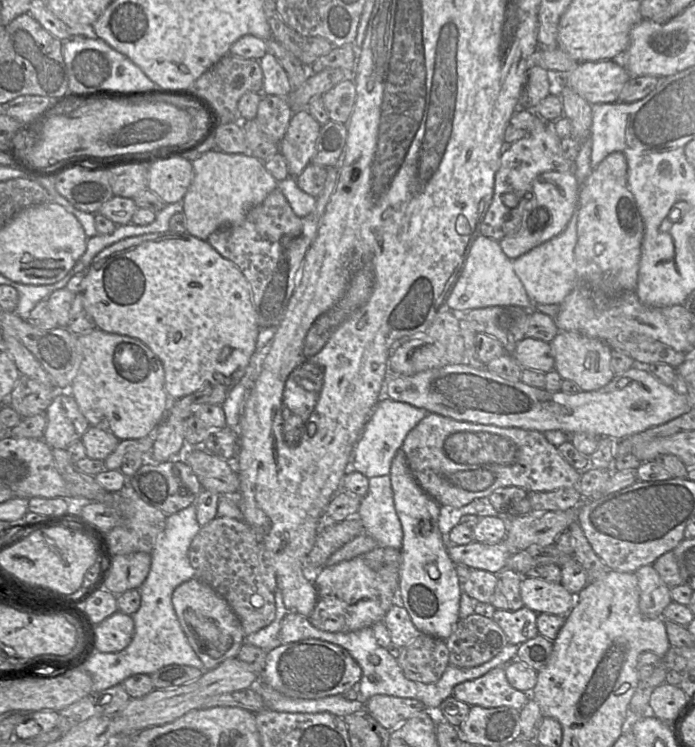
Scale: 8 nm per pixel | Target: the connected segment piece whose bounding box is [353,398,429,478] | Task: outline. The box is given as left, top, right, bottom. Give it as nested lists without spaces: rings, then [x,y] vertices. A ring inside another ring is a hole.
[[[384,398],[377,404],[373,416],[367,420],[353,451],[353,470],[367,478],[390,475],[392,460],[401,449],[407,434],[429,414],[423,408]]]

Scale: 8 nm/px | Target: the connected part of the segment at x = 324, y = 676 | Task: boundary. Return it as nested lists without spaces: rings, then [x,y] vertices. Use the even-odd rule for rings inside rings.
[[[314,638],[282,643],[267,651],[266,664],[260,680],[280,692],[296,699],[320,699],[342,695],[360,682],[362,669],[343,647]]]

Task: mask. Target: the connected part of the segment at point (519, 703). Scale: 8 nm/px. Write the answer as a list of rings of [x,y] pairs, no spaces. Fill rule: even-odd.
[[[495,667],[481,677],[457,684],[452,696],[470,706],[504,706],[520,711],[529,700],[529,694],[509,684],[504,667]]]

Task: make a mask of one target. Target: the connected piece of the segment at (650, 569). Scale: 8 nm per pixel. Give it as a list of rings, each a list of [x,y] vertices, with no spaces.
[[[645,565],[635,572],[639,587],[639,609],[644,617],[662,617],[663,610],[672,602],[671,589],[653,565]]]

